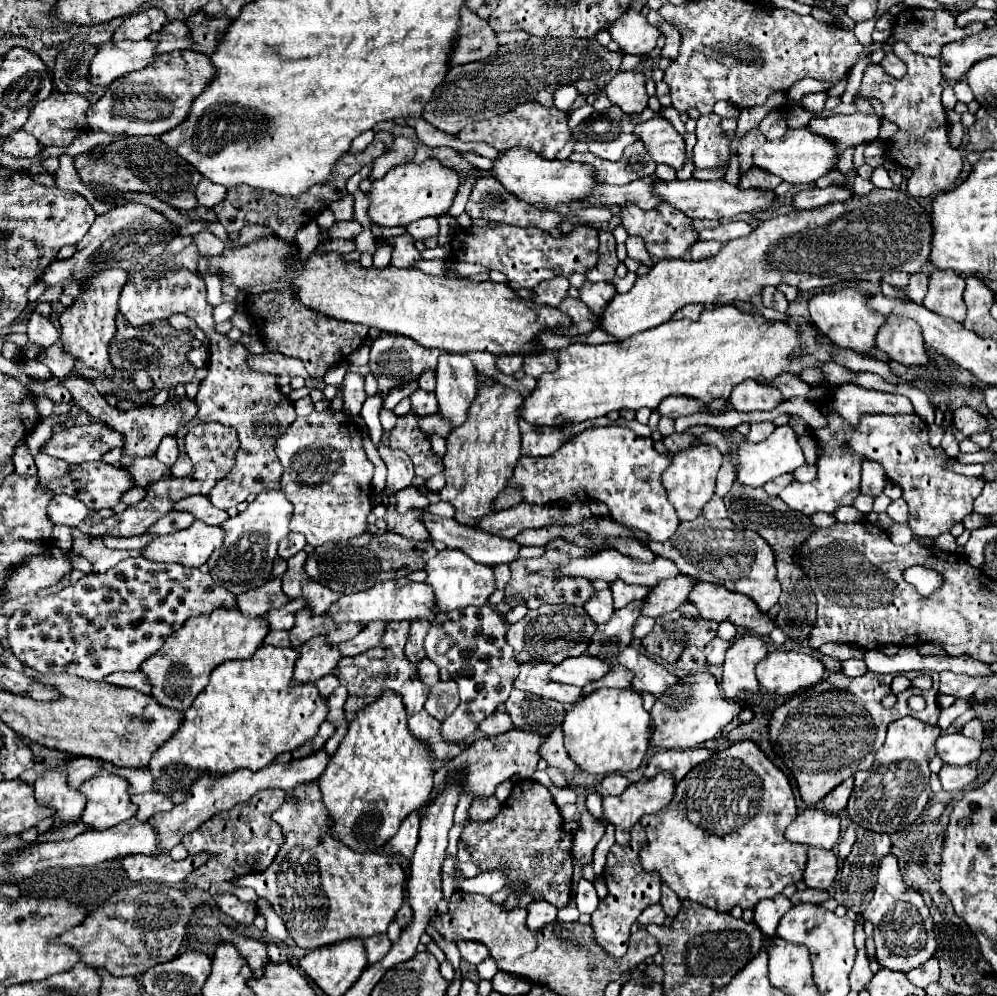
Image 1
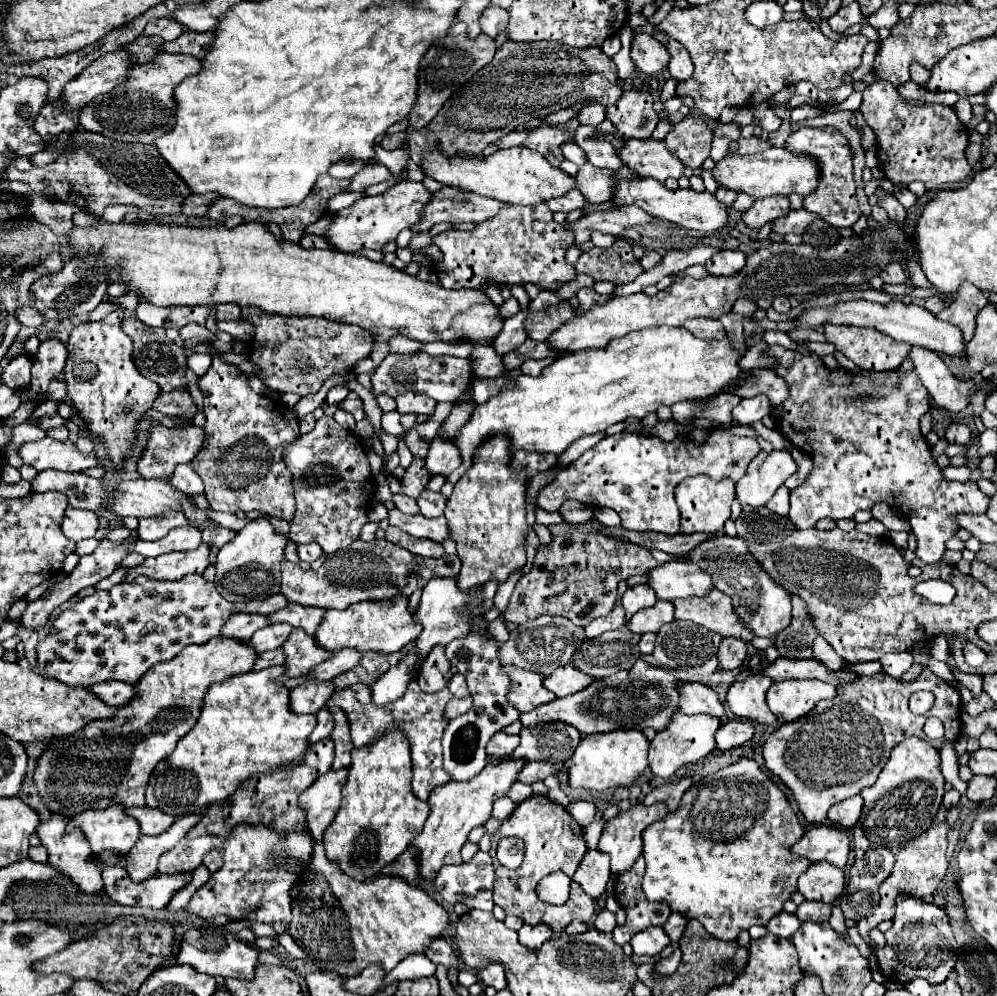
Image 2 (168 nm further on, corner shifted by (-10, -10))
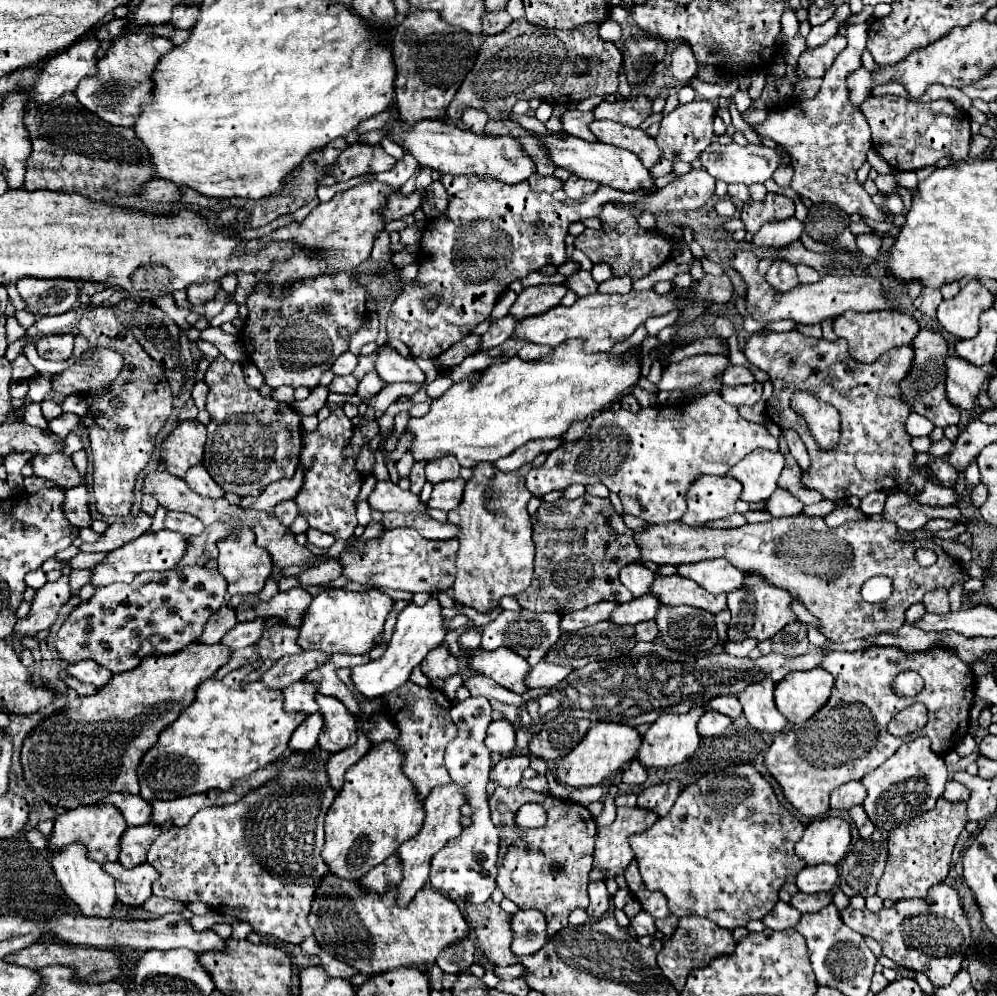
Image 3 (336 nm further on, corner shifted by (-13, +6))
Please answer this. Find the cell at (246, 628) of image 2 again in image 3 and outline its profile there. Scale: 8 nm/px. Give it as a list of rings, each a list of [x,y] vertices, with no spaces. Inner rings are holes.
[[[223,604],[203,626],[203,632],[193,640],[197,644],[217,644],[221,640],[221,636],[233,628],[235,624],[235,610],[227,604]]]

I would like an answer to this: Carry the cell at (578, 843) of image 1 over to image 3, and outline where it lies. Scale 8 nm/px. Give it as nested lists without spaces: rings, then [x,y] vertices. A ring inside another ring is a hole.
[[[597,882],[597,884],[589,884],[589,900],[591,904],[587,906],[587,914],[591,920],[601,920],[607,916],[607,910],[609,910],[609,892],[605,888],[605,884]]]

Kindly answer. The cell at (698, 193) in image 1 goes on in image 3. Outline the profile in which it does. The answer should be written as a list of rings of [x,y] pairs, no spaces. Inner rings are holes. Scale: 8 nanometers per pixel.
[[[529,132],[531,136],[539,138],[549,160],[557,166],[557,168],[565,168],[571,174],[583,176],[587,180],[595,180],[603,186],[611,186],[615,190],[623,190],[623,192],[635,192],[637,188],[651,188],[651,174],[649,170],[641,164],[641,160],[637,160],[637,156],[633,156],[633,152],[625,152],[621,148],[613,148],[609,144],[601,144],[601,142],[587,142],[581,138],[573,138],[573,136],[543,136],[537,132]]]

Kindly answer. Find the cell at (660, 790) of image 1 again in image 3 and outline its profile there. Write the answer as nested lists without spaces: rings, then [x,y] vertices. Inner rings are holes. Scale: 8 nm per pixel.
[[[617,808],[617,818],[611,826],[599,828],[595,838],[593,868],[589,880],[609,880],[625,872],[633,860],[633,850],[627,838],[635,832],[643,832],[657,822],[657,816],[641,808]]]

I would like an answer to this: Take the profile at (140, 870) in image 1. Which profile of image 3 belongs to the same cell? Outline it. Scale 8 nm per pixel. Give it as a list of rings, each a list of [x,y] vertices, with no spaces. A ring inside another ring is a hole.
[[[109,862],[103,866],[103,870],[115,878],[117,898],[127,906],[141,906],[151,896],[153,880],[157,880],[157,870],[147,862],[131,870],[121,868],[117,862]]]

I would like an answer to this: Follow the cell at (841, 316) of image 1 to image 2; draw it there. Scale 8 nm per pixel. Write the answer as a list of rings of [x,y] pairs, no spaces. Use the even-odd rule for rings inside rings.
[[[826,324],[824,330],[826,340],[832,342],[838,352],[842,352],[862,370],[896,370],[900,368],[910,350],[910,344],[890,340],[890,336],[876,332],[874,328]]]

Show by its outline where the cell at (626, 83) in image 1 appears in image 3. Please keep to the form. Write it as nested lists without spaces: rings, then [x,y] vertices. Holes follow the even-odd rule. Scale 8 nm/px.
[[[631,98],[631,100],[615,100],[601,102],[593,116],[597,120],[613,120],[631,128],[637,128],[651,114],[651,100],[647,98]]]

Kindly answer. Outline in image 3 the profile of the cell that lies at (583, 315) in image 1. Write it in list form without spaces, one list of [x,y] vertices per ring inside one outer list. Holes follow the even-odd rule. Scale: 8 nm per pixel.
[[[543,284],[543,286],[523,288],[519,292],[515,304],[511,306],[509,314],[513,314],[517,320],[523,320],[525,316],[535,316],[535,314],[547,312],[549,308],[553,308],[561,302],[565,292],[567,292],[567,288],[563,284],[557,284],[557,286]]]

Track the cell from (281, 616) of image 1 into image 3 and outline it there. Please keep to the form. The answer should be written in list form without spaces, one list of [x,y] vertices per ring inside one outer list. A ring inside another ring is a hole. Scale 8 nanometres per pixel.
[[[253,620],[253,622],[241,622],[235,624],[221,640],[219,644],[227,646],[229,650],[239,650],[245,646],[253,646],[257,642],[257,636],[261,636],[261,628],[265,626],[263,620]]]

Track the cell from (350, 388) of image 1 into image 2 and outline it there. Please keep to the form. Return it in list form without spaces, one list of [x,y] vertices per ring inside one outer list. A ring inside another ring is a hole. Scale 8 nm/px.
[[[350,392],[350,394],[346,396],[346,400],[342,400],[338,406],[344,408],[344,410],[348,410],[348,412],[356,418],[356,422],[360,422],[362,418],[366,418],[366,412],[364,412],[364,408],[362,408],[362,398],[360,398],[356,392]]]

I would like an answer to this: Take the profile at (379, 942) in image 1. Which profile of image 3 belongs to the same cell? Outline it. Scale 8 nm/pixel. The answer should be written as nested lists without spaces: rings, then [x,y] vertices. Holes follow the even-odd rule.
[[[331,960],[329,964],[323,964],[323,968],[325,968],[325,972],[329,974],[329,976],[333,976],[333,978],[351,978],[351,976],[355,976],[357,974],[357,970],[355,968],[351,968],[349,964],[343,964],[343,962],[339,962],[339,960]]]

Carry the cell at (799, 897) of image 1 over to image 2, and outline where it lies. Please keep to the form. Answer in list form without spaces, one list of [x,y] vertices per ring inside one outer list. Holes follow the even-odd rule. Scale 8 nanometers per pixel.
[[[804,900],[798,910],[796,910],[796,916],[806,922],[806,920],[814,920],[814,922],[824,922],[830,918],[830,910],[832,906],[830,904],[824,904],[824,902],[810,902],[810,900]]]

